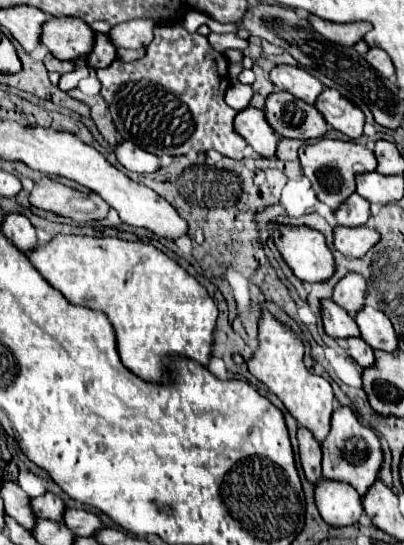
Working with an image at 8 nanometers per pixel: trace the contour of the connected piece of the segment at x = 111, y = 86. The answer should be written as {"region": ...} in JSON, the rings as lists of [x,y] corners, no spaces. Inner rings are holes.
{"region":[[[182,25],[156,27],[154,39],[146,47],[146,51],[148,53],[144,59],[138,59],[132,63],[124,63],[116,59],[112,61],[110,67],[96,69],[96,75],[102,83],[102,97],[108,103],[108,109],[112,113],[118,133],[126,141],[132,141],[134,145],[158,157],[186,155],[190,149],[198,153],[216,149],[218,153],[230,159],[244,159],[246,141],[234,131],[234,125],[232,125],[236,111],[224,103],[226,89],[230,87],[226,55],[214,51],[206,37],[198,33],[188,33]]]}

